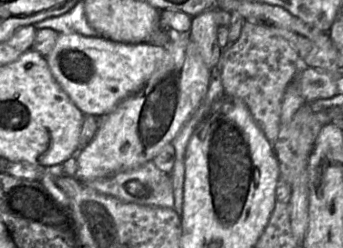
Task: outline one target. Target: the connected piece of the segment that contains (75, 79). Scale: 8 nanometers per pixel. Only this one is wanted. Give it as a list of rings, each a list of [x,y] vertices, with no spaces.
[[[60,34],[52,51],[45,56],[50,71],[71,101],[84,115],[103,117],[122,100],[137,93],[164,61],[164,45],[127,44],[101,36]]]

